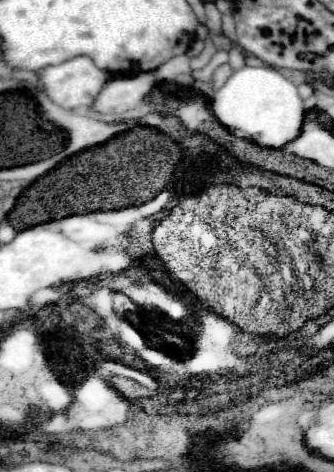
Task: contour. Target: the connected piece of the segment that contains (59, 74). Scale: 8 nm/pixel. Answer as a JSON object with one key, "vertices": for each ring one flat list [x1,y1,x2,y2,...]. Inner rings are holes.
{"vertices":[[77,56,41,70,41,84,49,98,63,108,91,106,105,86,107,72,101,72,87,56]]}

